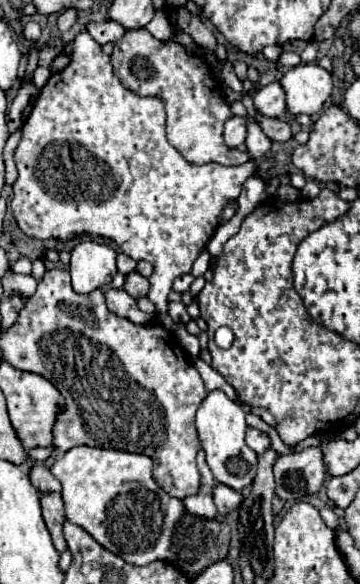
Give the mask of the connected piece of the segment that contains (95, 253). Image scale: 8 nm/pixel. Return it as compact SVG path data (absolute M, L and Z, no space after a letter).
M83 240L71 252L69 272L73 278L73 290L79 294L105 288L117 274L117 252L107 244Z

